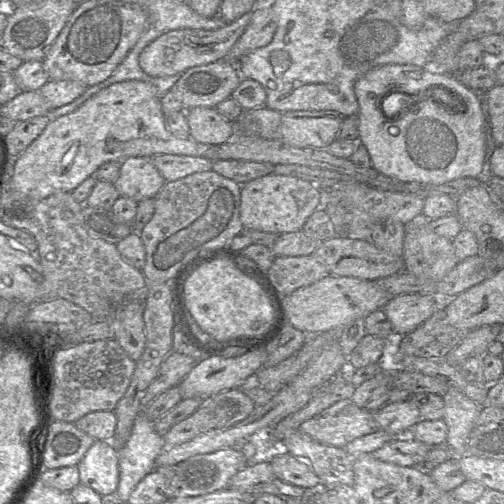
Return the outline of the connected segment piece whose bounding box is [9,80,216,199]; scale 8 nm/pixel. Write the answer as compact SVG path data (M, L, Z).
M126 80L114 83L86 100L69 114L50 120L42 133L16 158L10 157L13 166L12 189L19 194L44 199L52 194L71 192L102 164L109 161L124 162L129 157L152 157L159 154L207 156L213 146L195 142L190 137L177 138L166 127L160 96L146 82Z

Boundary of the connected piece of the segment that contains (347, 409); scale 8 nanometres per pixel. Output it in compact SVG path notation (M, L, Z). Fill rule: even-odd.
M343 399L302 422L299 430L322 444L343 448L355 439L383 431L378 429L373 412Z

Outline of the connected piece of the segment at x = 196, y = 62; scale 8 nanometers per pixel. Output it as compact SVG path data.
M250 13L234 23L223 24L217 29L184 28L171 30L150 42L139 55L139 66L152 77L167 77L182 74L186 70L211 62L224 60L234 44L244 33L250 21Z

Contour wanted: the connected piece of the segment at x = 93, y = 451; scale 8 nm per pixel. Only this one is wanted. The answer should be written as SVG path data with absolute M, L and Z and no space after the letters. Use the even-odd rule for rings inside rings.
M95 440L76 465L79 483L101 496L116 490L119 480L118 451L110 441Z

